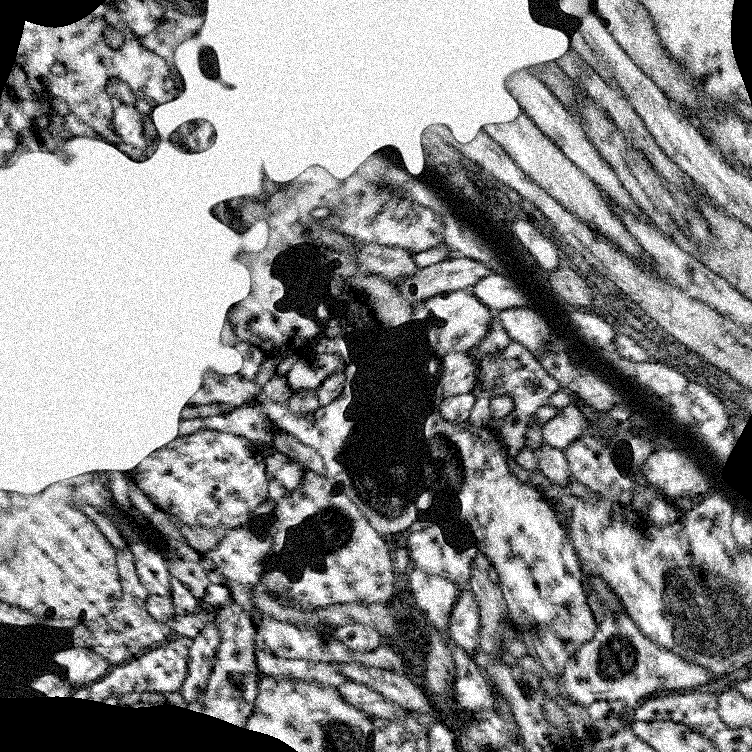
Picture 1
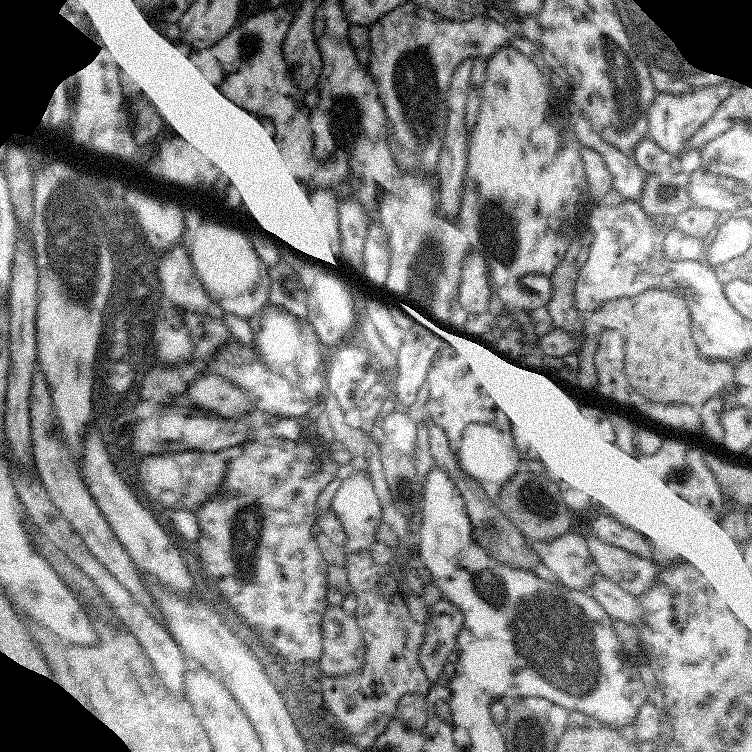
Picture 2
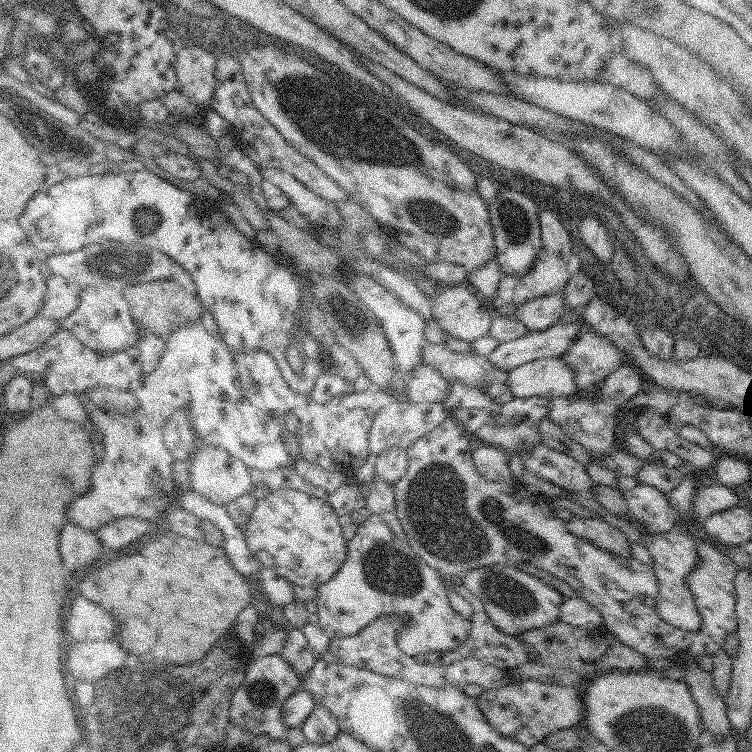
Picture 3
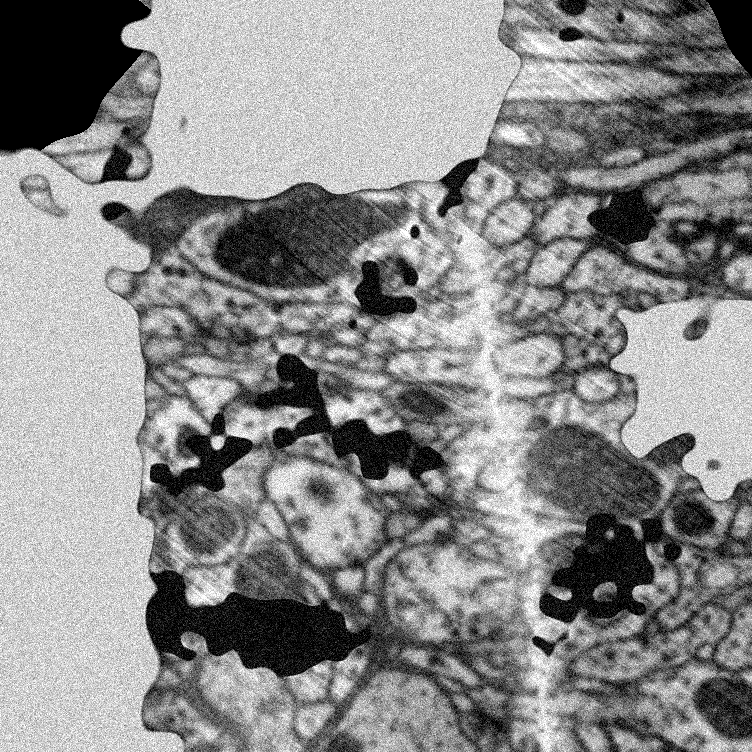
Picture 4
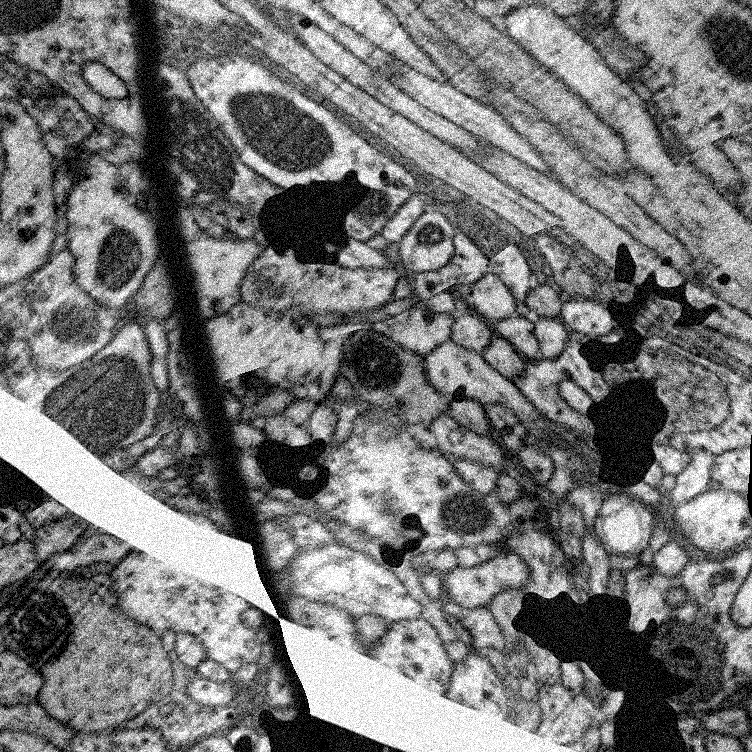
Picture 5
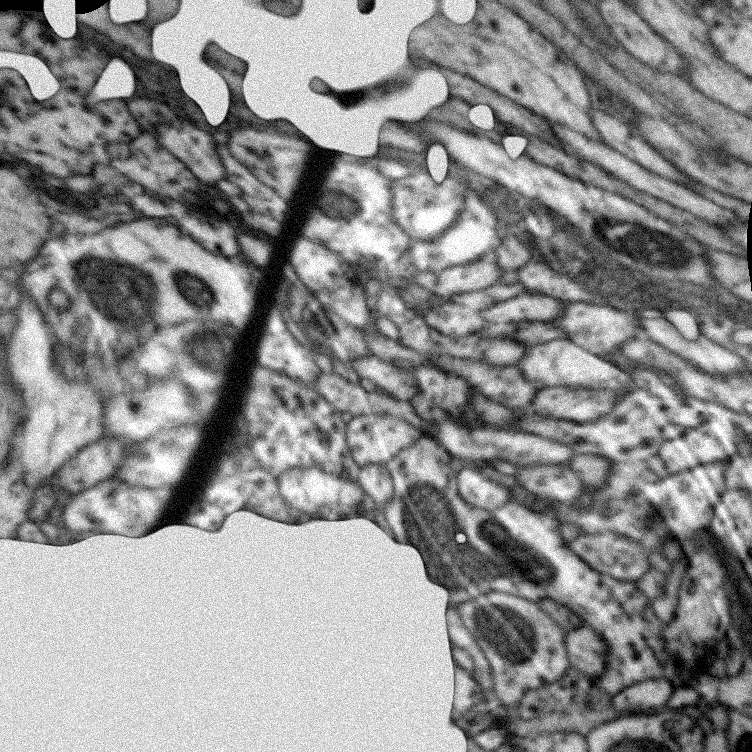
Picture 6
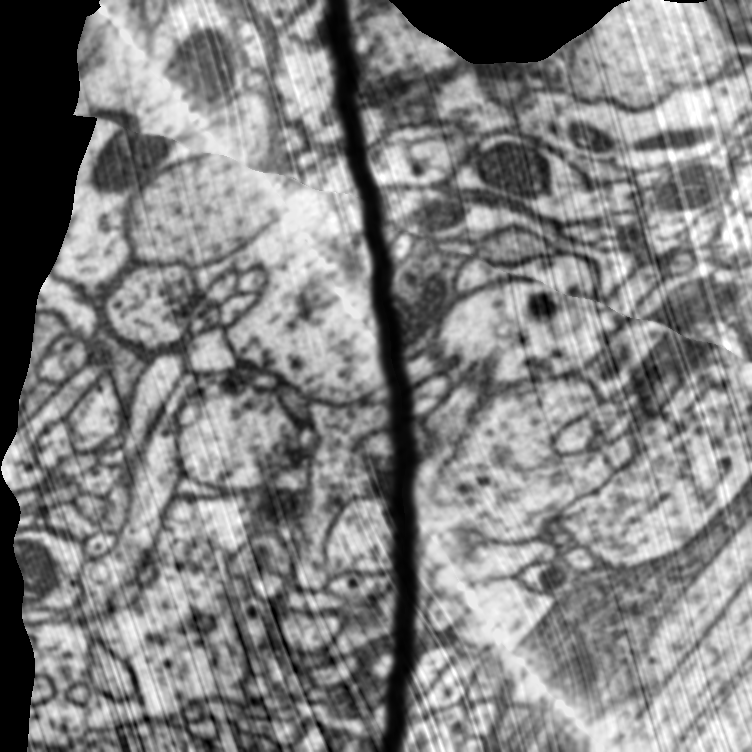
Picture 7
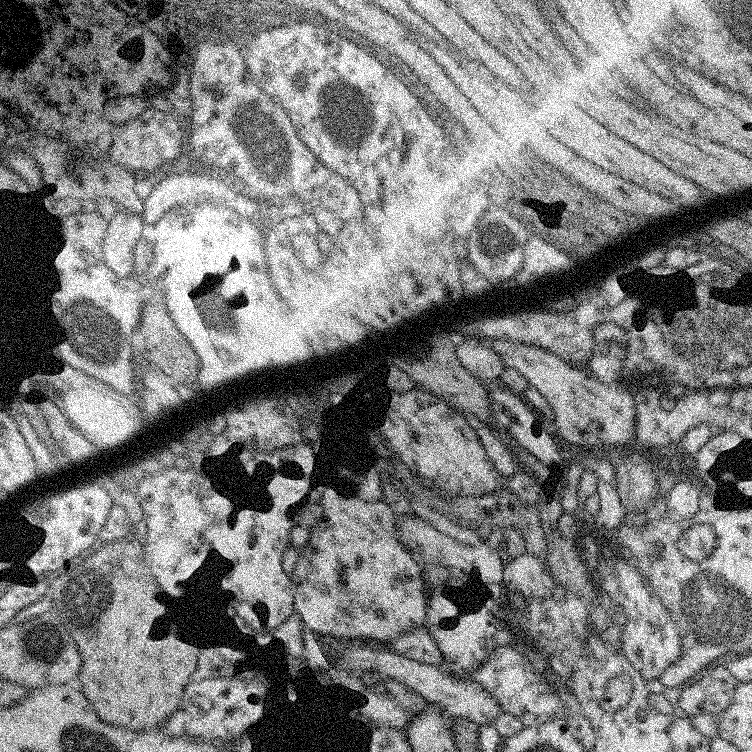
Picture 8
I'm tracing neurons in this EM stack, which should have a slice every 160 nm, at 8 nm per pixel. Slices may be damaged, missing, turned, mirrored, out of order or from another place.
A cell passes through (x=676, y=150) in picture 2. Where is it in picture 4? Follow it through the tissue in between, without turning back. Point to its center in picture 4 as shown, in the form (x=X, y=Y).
(x=596, y=737)

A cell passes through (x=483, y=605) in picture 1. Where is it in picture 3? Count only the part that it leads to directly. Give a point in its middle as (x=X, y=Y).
(x=589, y=652)

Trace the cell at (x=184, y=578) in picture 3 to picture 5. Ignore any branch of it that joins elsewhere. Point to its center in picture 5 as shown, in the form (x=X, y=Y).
(x=106, y=668)

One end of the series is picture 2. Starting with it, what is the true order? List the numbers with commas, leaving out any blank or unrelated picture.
2, 6, 3, 4, 1, 5, 8, 7

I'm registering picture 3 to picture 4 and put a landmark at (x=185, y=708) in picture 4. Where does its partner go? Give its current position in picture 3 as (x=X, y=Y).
(x=0, y=433)

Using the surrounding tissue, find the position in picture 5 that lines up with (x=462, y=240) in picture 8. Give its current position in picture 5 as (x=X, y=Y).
(x=396, y=239)

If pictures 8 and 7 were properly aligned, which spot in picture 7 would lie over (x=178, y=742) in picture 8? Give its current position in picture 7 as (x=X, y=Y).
(x=126, y=252)

